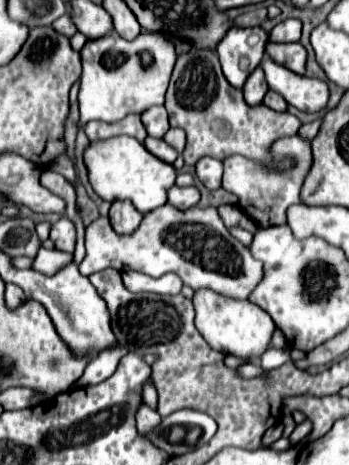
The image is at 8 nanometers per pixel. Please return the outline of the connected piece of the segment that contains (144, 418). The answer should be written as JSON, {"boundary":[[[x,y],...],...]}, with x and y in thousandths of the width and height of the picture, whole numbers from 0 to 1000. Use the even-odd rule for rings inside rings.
{"boundary":[[[407,871],[407,875],[401,875],[401,884],[395,884],[395,897],[390,897],[395,927],[401,927],[407,935],[436,931],[436,927],[458,914],[458,901],[464,901],[464,897],[458,897],[441,880],[430,880],[424,871]]]}

